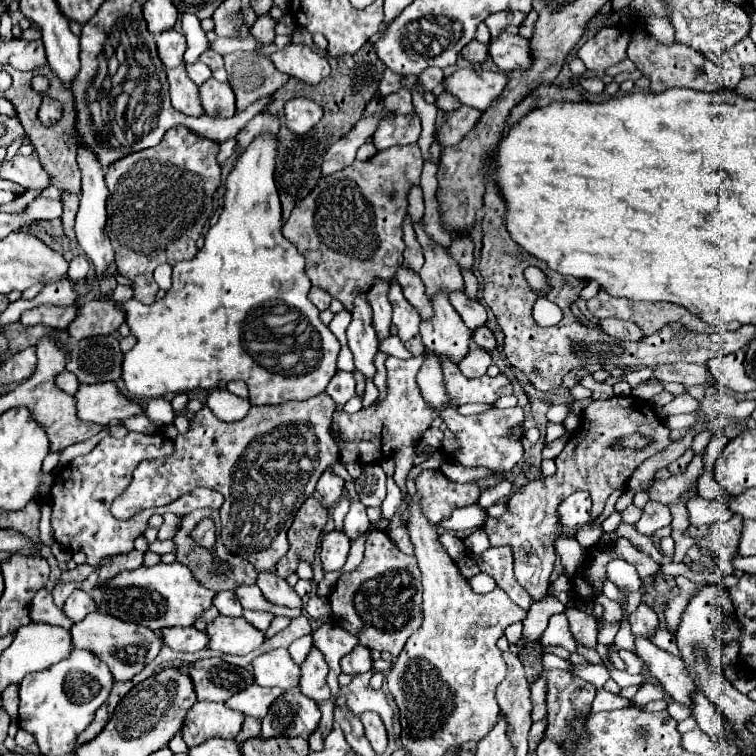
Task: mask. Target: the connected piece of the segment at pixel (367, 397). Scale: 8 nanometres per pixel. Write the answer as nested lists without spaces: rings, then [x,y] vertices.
[[[367,380],[365,394],[362,401],[362,408],[367,408],[371,404],[373,404],[378,398],[378,393],[378,389],[373,383],[373,380]]]

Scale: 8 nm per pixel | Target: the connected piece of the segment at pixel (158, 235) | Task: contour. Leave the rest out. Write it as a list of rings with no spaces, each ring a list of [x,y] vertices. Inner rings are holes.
[[[176,127],[170,129],[166,137],[162,137],[160,145],[132,153],[110,165],[106,171],[108,187],[106,233],[116,251],[118,273],[134,281],[134,299],[138,299],[144,305],[154,303],[156,281],[152,273],[158,265],[162,263],[176,265],[178,261],[192,259],[198,253],[196,241],[202,233],[206,219],[212,215],[212,195],[220,185],[220,165],[216,159],[218,149],[220,145],[216,141],[200,137],[198,133],[186,127]]]

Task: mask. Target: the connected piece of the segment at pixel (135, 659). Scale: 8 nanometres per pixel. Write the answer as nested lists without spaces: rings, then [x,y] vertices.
[[[94,611],[94,613],[86,615],[82,621],[74,623],[70,629],[70,635],[72,635],[74,647],[88,649],[100,657],[110,667],[116,681],[132,679],[136,673],[142,671],[142,667],[146,663],[150,663],[158,655],[158,651],[162,647],[160,635],[156,635],[154,631],[150,631],[142,625],[136,625],[136,623],[118,621],[116,617],[104,615],[100,611]]]

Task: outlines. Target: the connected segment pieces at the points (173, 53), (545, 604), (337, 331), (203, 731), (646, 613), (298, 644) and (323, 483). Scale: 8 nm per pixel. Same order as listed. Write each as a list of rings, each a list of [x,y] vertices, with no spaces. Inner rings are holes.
[[[170,29],[156,37],[158,57],[166,67],[178,67],[182,63],[182,55],[186,51],[186,39],[182,33]]]
[[[544,597],[542,601],[532,603],[530,611],[526,613],[526,617],[524,617],[524,621],[522,621],[523,637],[528,637],[528,641],[536,643],[538,635],[544,633],[550,615],[562,613],[562,611],[564,611],[564,605],[562,605],[558,599]]]
[[[340,311],[340,313],[336,313],[336,315],[334,315],[332,323],[328,325],[328,327],[330,327],[330,331],[338,337],[338,341],[340,341],[342,345],[346,345],[346,327],[348,327],[350,319],[352,319],[352,315],[350,315],[350,313]]]
[[[196,701],[184,717],[182,737],[188,747],[200,745],[212,737],[234,739],[242,727],[242,721],[244,713],[226,709],[224,703]]]
[[[644,601],[636,607],[636,611],[632,611],[632,615],[630,615],[628,621],[630,621],[632,633],[634,635],[642,635],[642,637],[648,637],[658,627],[658,615]]]
[[[310,635],[296,639],[296,641],[288,647],[292,661],[294,661],[296,665],[302,665],[304,659],[306,659],[306,655],[310,653],[310,647],[312,647],[312,637],[310,637]]]
[[[326,469],[326,473],[322,473],[322,477],[318,479],[316,491],[322,495],[324,505],[326,505],[326,507],[332,507],[332,505],[336,505],[336,501],[342,497],[344,479],[338,477],[336,473],[332,473],[332,469]]]

